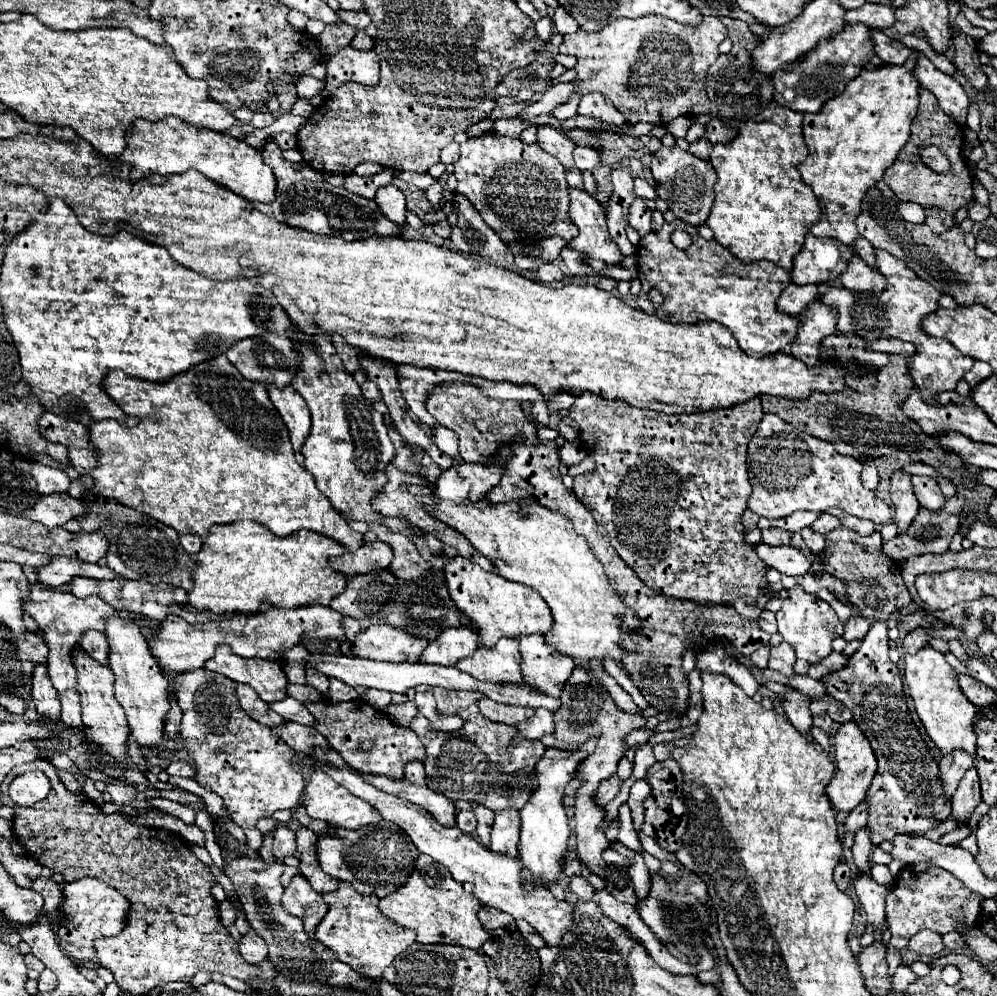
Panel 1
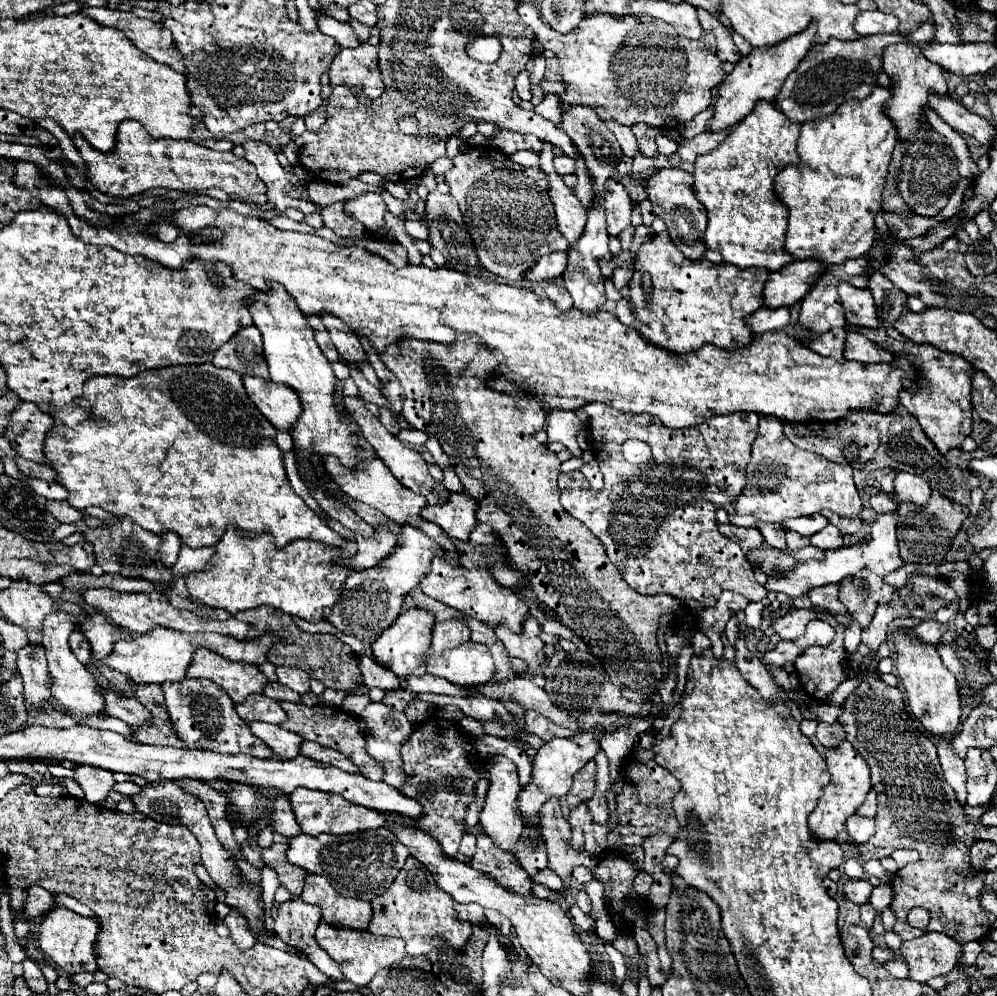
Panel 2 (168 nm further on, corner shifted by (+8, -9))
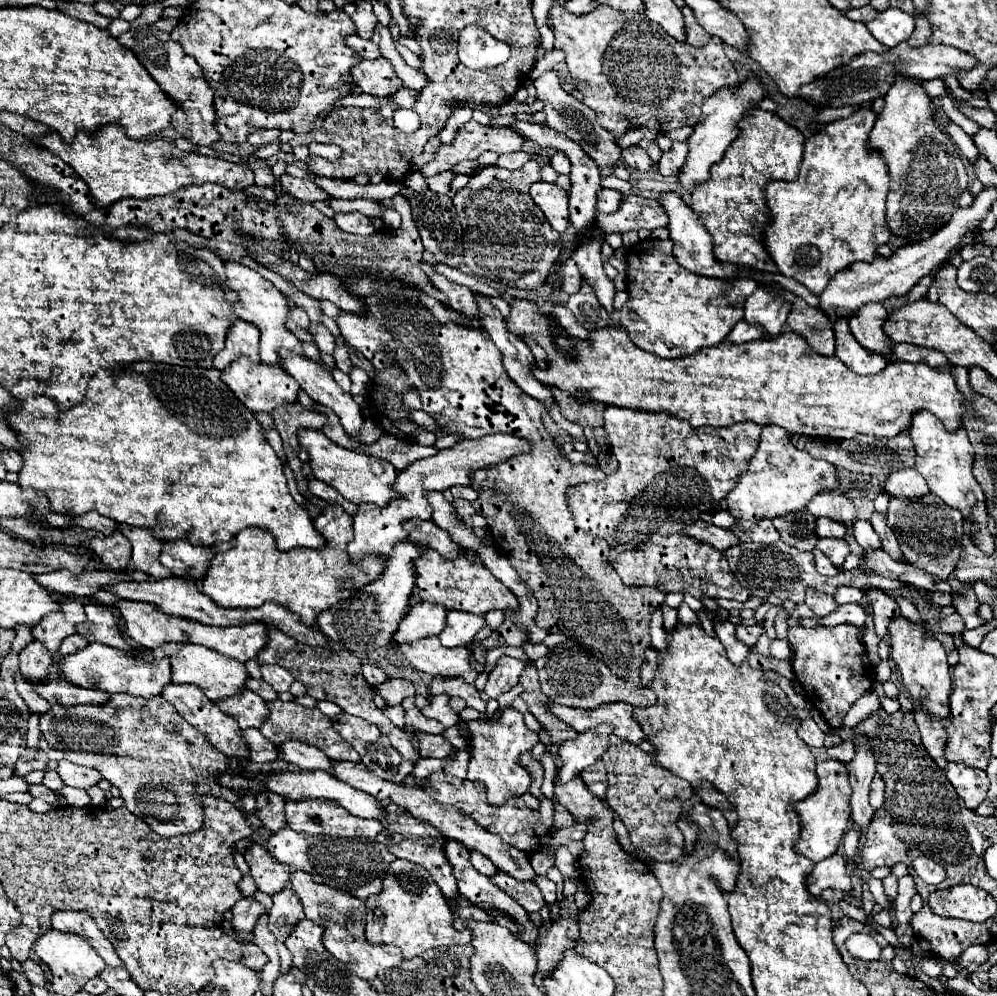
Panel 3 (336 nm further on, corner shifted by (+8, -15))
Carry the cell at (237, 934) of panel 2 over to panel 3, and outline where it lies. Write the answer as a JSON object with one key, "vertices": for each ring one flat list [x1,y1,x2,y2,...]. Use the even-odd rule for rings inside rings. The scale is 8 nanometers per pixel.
{"vertices":[[243,897,241,901,237,901,233,905,233,929,235,931,241,931,241,933,251,933,253,927,255,927,255,921,257,917,265,911,261,903,257,903,253,897]]}

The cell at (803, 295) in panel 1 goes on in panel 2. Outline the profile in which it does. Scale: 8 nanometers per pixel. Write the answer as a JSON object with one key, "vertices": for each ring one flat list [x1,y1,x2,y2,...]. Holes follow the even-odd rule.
{"vertices":[[761,307,761,309,757,309,757,313,753,313,753,317,749,317,749,329,753,329,753,333,785,329,789,325,789,321,791,321,789,309,785,309,785,307,781,307,781,309]]}

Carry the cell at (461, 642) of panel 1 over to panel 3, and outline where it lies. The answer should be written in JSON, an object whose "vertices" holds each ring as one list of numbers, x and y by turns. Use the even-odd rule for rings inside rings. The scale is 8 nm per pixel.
{"vertices":[[449,611,445,629,439,633,443,647,457,647,473,643,479,629,485,627,485,619,479,615,469,615,463,611]]}

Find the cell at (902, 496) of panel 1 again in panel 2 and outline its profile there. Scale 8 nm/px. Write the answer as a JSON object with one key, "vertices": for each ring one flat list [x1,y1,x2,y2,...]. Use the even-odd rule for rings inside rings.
{"vertices":[[887,513,887,515,879,515,877,521,871,523,871,537,865,543,855,543,837,551,825,551,825,561,801,561,801,565,797,565,793,571,789,571,783,579,769,579,765,589,767,591,775,591,775,593,785,593,791,599,805,595,809,589,813,587,821,587,827,583,839,583,843,581,847,575,855,575,861,569,869,569,881,577,901,569,905,563,899,557,899,547,897,547,897,513]]}

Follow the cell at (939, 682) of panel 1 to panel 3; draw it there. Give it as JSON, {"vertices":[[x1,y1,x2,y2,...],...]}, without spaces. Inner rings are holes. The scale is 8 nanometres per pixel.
{"vertices":[[903,617,889,623,889,643,891,643,891,657,897,663,903,685,911,693,915,705,919,709,925,709,927,715,933,715,935,719,949,719,949,695,951,695,951,675,947,665,947,653,943,645,933,639,933,631,927,625,913,625,905,621]]}

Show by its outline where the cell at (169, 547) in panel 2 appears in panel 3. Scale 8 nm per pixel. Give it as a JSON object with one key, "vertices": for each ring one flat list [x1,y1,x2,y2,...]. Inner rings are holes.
{"vertices":[[117,523,117,529,131,541,133,545,133,569,151,575,153,579,167,579,171,575,159,561,161,541,149,529,131,529,127,525]]}

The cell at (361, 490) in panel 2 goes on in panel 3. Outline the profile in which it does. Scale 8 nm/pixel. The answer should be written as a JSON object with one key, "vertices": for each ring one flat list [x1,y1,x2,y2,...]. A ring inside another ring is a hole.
{"vertices":[[299,429,299,443,309,451,309,463,313,469,313,475,319,481,329,483,335,487,345,499,351,503,375,503,379,507,385,507,385,501,397,499,397,493,391,489,391,483,397,479,397,471,389,461,383,461,379,457,345,449,337,443,333,443,327,435,313,429]]}

